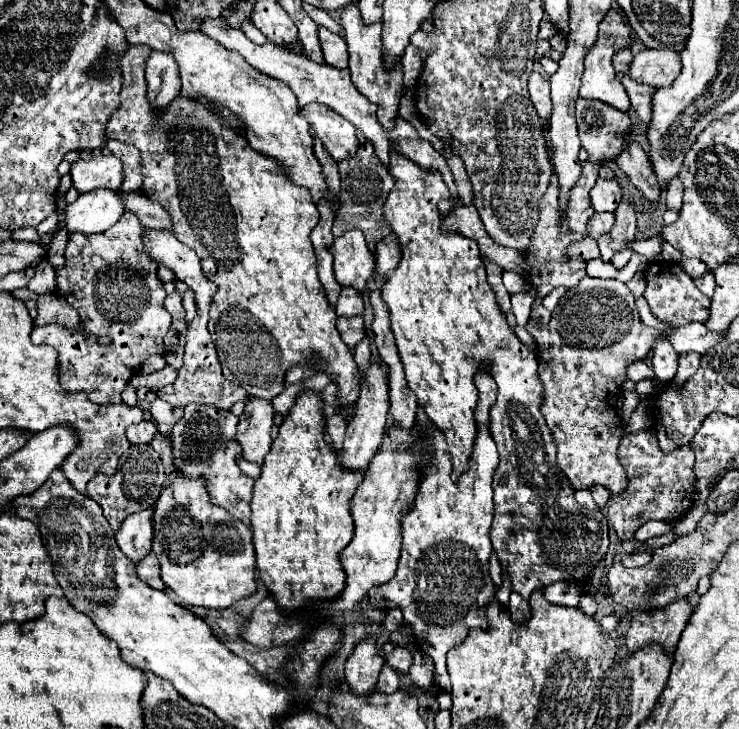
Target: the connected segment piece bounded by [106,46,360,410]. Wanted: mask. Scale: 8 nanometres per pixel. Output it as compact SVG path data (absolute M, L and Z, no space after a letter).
M130 46L120 58L122 104L106 122L106 136L134 144L142 152L142 188L146 196L166 208L174 222L172 234L198 254L204 274L218 284L218 292L210 304L208 330L218 350L224 376L242 386L250 396L272 400L284 392L286 372L296 364L310 366L310 358L316 352L320 356L318 370L326 372L338 386L336 410L354 406L360 396L360 372L354 362L354 354L336 330L338 316L316 274L316 256L310 232L318 224L320 214L310 198L310 192L294 186L276 160L252 150L246 138L234 134L220 122L218 116L196 104L192 98L174 100L170 108L160 114L160 122L154 124L152 120L156 114L150 110L144 80L148 56L148 46Z

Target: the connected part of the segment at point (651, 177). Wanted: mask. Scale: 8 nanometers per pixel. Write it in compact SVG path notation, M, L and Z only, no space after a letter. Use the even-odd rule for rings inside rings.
M630 140L626 150L616 158L616 164L628 176L628 180L644 194L646 200L650 200L650 202L660 200L660 188L658 188L656 174L650 166L648 156L644 154L644 150L640 148L638 142Z

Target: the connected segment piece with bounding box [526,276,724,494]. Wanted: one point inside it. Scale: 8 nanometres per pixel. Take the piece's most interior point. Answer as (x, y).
(595, 332)

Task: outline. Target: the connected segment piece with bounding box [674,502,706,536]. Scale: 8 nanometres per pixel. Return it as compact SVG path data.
M700 502L700 504L696 504L684 518L680 518L674 526L676 526L676 534L680 536L680 534L686 534L686 532L692 532L694 528L696 528L696 524L698 524L698 518L702 516L706 512L706 502Z

